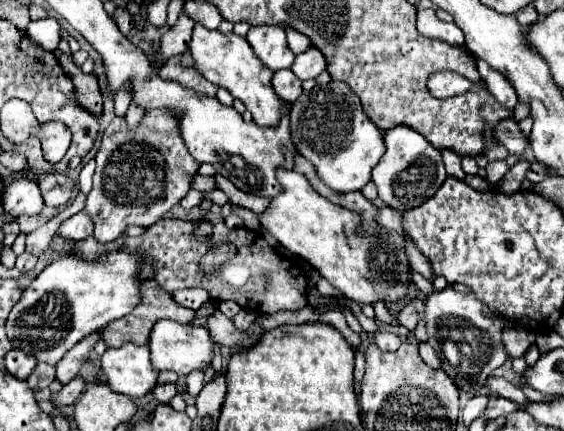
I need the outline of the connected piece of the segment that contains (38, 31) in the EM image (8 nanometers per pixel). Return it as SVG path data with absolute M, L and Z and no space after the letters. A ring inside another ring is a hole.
M43 18L43 20L35 20L27 26L27 36L41 46L47 52L53 52L61 40L59 36L59 22L55 18Z

